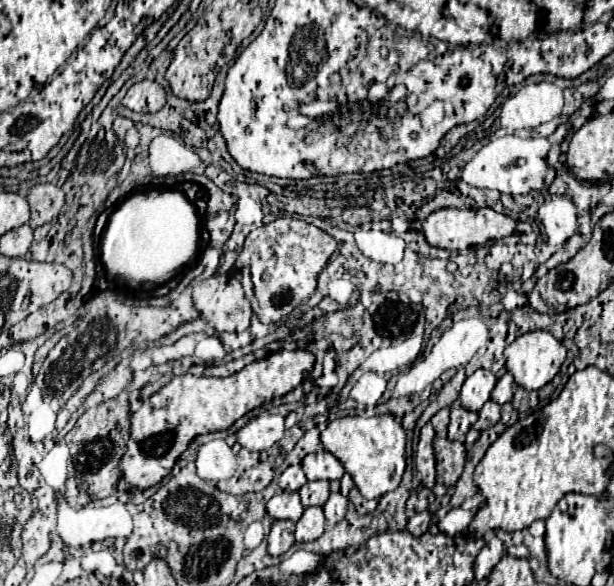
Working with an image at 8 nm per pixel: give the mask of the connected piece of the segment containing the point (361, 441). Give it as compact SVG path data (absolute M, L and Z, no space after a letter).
M393 415L335 419L321 433L321 443L343 463L363 497L379 499L401 483L405 471L405 431L401 423L393 421Z

